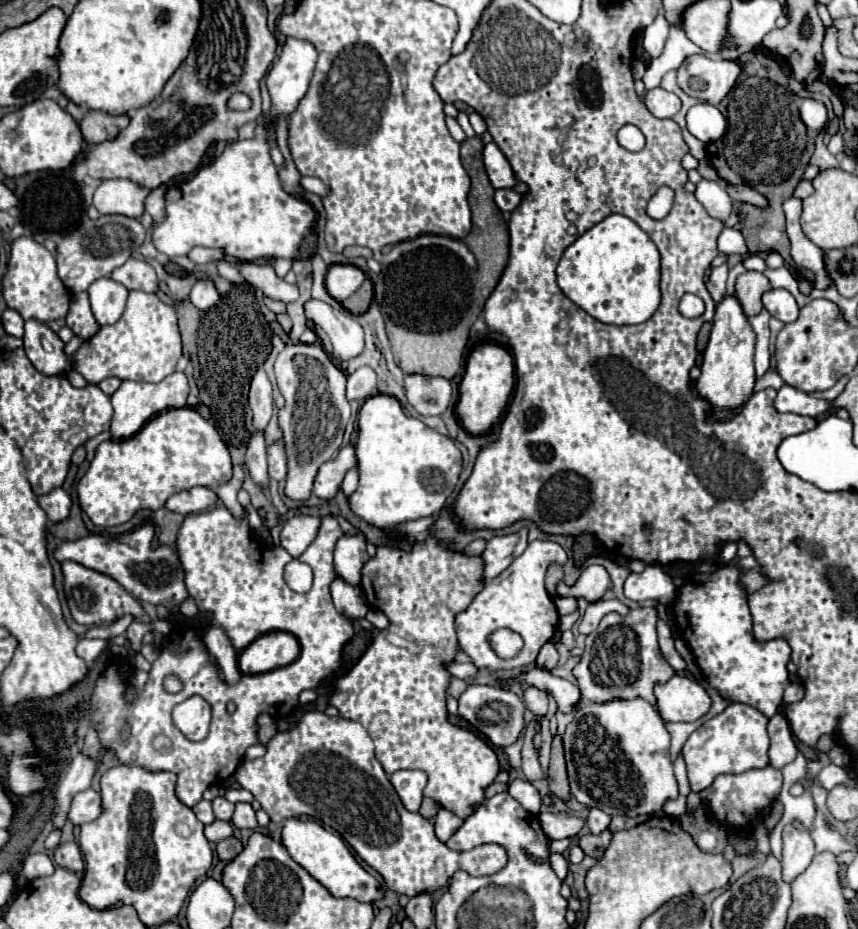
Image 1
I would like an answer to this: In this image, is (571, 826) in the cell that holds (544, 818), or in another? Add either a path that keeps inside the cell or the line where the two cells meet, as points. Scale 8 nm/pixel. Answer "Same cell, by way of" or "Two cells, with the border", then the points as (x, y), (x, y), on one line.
Same cell, by way of (558, 825)

